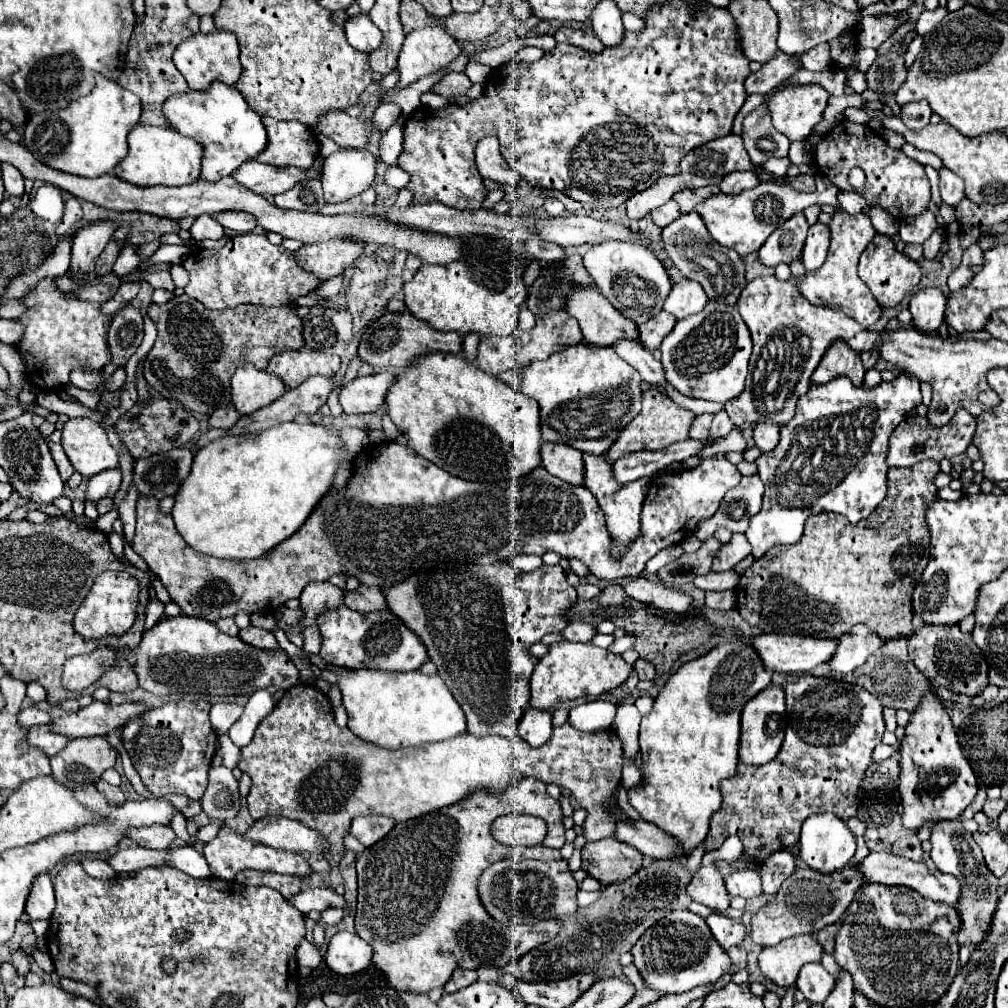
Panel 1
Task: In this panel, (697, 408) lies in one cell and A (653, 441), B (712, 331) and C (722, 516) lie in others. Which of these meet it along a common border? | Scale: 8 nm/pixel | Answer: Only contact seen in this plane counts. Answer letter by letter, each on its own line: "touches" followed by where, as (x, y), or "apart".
A: touches (677, 403)
B: touches (693, 397)
C: apart

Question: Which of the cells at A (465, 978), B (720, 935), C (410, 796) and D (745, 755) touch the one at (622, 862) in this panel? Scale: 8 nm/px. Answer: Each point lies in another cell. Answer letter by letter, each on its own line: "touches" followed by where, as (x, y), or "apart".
A: apart
B: apart
C: touches (598, 839)
D: apart

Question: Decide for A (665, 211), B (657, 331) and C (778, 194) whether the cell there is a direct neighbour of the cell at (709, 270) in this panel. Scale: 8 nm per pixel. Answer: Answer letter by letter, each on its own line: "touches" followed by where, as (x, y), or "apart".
A: touches (671, 221)
B: apart
C: touches (714, 238)

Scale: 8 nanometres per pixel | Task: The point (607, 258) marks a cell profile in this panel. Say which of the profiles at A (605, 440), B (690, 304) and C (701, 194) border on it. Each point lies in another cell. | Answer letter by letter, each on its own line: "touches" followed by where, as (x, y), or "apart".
A: apart
B: touches (666, 296)
C: apart

